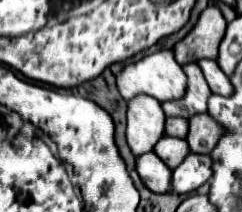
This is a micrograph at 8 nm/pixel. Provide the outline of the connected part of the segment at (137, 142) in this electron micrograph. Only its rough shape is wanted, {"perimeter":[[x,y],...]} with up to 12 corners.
{"perimeter":[[152,96],[128,100],[126,142],[138,156],[164,134],[164,112]]}

